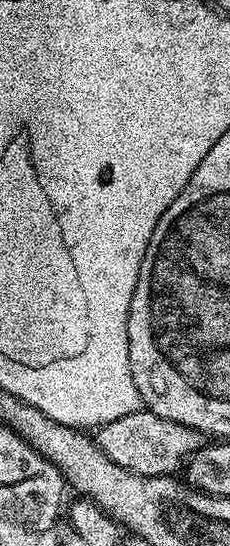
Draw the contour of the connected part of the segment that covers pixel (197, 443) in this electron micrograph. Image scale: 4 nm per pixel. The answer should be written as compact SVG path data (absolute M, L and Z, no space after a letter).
M140 410L117 418L117 422L101 425L97 429L97 443L110 460L125 470L142 476L170 476L178 473L178 468L180 471L191 455L203 448L205 437L189 426L181 426L181 422L169 422L169 418Z

